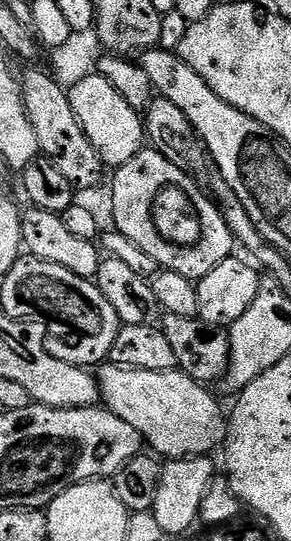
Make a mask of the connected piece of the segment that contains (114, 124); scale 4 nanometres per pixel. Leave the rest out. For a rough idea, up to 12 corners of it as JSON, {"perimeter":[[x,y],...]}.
{"perimeter":[[95,73],[68,100],[105,168],[145,150],[141,112]]}

